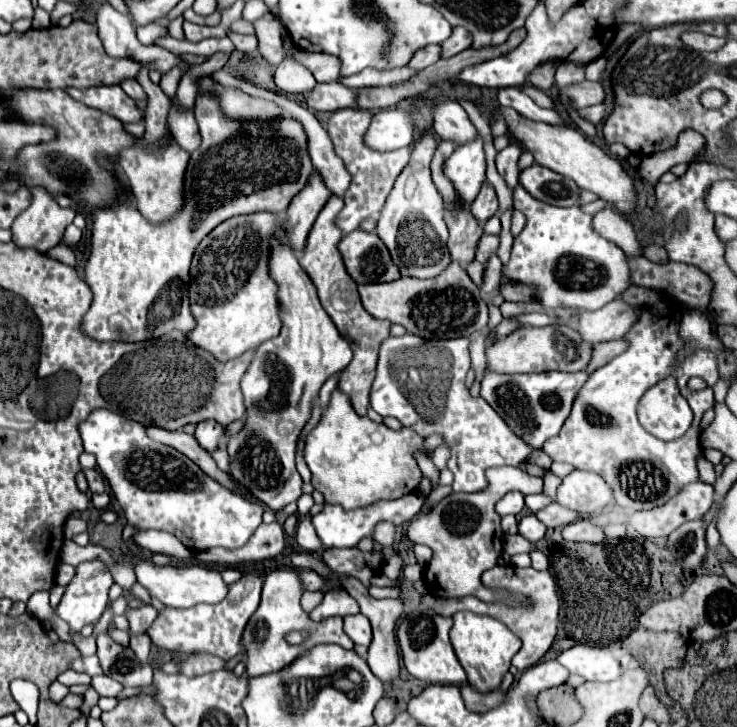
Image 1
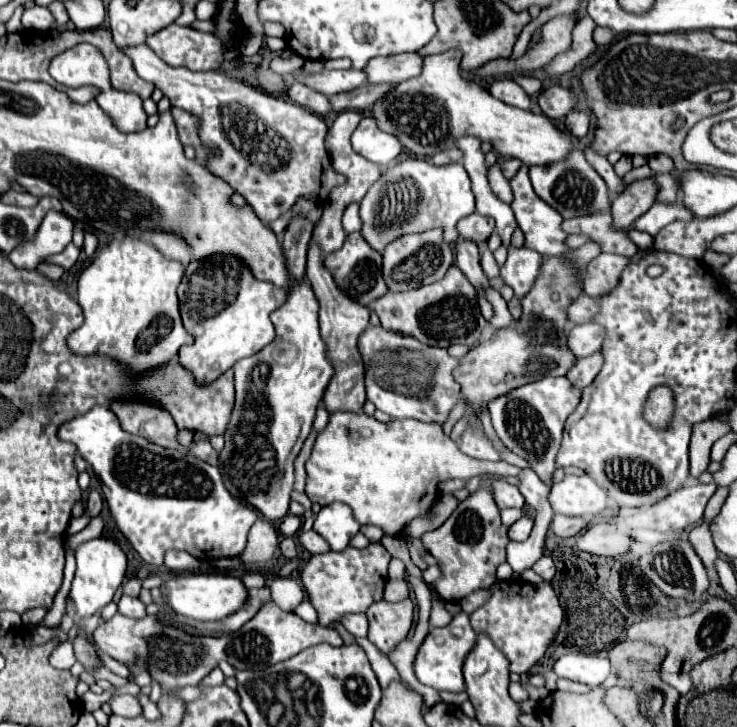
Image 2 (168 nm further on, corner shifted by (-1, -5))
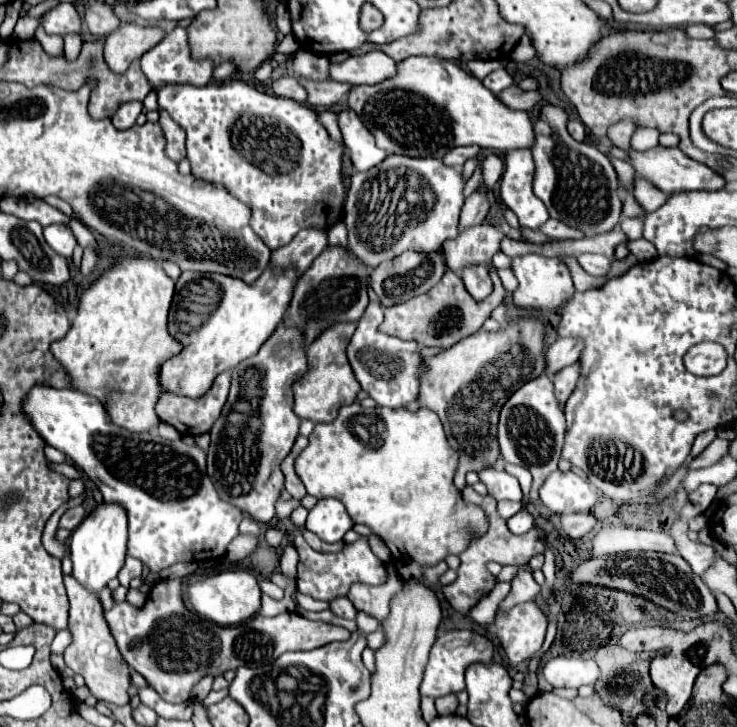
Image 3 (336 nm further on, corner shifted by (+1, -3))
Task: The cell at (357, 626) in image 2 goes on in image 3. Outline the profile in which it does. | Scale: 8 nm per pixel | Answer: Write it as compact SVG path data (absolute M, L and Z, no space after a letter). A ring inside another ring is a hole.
M332 599L332 601L330 601L330 609L332 609L332 613L336 613L338 617L356 619L356 609L354 609L354 605L352 605L348 599Z

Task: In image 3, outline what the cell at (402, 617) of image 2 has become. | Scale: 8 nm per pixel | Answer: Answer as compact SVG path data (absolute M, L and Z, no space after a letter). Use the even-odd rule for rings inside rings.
M390 575L386 583L378 587L370 587L364 583L354 583L350 587L348 599L354 603L356 609L366 611L368 615L376 617L378 621L384 621L386 615L390 613L390 599L402 589L402 581L396 575Z

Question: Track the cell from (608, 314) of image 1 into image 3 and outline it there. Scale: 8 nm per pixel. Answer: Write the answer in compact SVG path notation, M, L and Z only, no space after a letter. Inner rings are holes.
M556 339L548 351L546 351L546 375L554 375L566 365L572 365L578 361L582 351L580 339Z

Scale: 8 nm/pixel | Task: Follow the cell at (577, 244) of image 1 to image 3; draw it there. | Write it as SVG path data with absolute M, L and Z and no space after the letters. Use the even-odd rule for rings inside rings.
M508 151L500 179L500 197L510 207L522 227L538 229L548 221L544 203L532 193L534 159L532 151Z

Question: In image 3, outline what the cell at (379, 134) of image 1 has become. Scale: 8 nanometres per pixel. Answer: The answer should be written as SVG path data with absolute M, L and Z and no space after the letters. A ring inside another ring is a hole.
M352 109L338 113L338 127L356 171L368 171L386 159L388 153L376 147L372 133L360 123L358 115L354 115Z

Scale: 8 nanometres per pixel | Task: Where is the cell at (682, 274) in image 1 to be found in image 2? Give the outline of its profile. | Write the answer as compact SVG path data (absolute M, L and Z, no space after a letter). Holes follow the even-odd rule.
M602 253L598 255L590 265L588 265L588 277L584 281L584 293L588 295L608 295L622 277L624 267L630 265L628 257L620 255L608 255Z

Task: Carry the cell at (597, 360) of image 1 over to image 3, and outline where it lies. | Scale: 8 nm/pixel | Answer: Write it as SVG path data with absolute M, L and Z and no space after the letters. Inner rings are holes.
M568 365L562 371L558 371L558 375L554 375L554 395L558 399L558 403L566 403L566 399L570 397L570 393L576 387L576 381L580 377L580 365Z

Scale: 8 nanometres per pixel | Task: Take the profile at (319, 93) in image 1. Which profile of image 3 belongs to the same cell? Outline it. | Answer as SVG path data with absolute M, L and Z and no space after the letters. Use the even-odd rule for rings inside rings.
M284 75L284 77L274 79L270 89L278 97L288 97L288 99L294 99L298 103L306 103L306 91L292 75Z

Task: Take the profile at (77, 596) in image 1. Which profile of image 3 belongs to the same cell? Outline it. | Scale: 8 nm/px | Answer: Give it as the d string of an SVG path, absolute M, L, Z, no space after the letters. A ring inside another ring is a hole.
M100 503L70 535L70 557L74 563L74 577L92 593L100 593L106 581L114 579L126 557L126 509L118 503Z

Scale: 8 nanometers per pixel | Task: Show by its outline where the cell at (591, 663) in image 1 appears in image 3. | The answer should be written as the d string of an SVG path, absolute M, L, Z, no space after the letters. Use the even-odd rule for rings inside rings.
M556 657L550 659L544 669L542 677L552 687L582 687L594 685L600 671L594 659L576 659L576 657Z

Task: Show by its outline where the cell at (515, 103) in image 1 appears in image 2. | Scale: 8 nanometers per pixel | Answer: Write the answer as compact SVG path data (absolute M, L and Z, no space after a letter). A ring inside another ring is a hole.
M500 79L500 81L494 81L492 87L490 87L490 93L504 101L506 105L514 105L518 109L526 109L530 111L532 109L532 99L524 93L524 89L514 81L514 79Z

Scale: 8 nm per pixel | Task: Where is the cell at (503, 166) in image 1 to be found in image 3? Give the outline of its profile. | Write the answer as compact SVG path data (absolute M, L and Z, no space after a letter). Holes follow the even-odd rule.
M482 187L482 191L478 193L472 193L466 201L464 201L464 207L462 207L462 213L460 213L460 225L458 225L458 231L464 231L466 227L474 227L478 223L482 223L490 211L490 203L488 203L488 197L486 197L486 187Z

